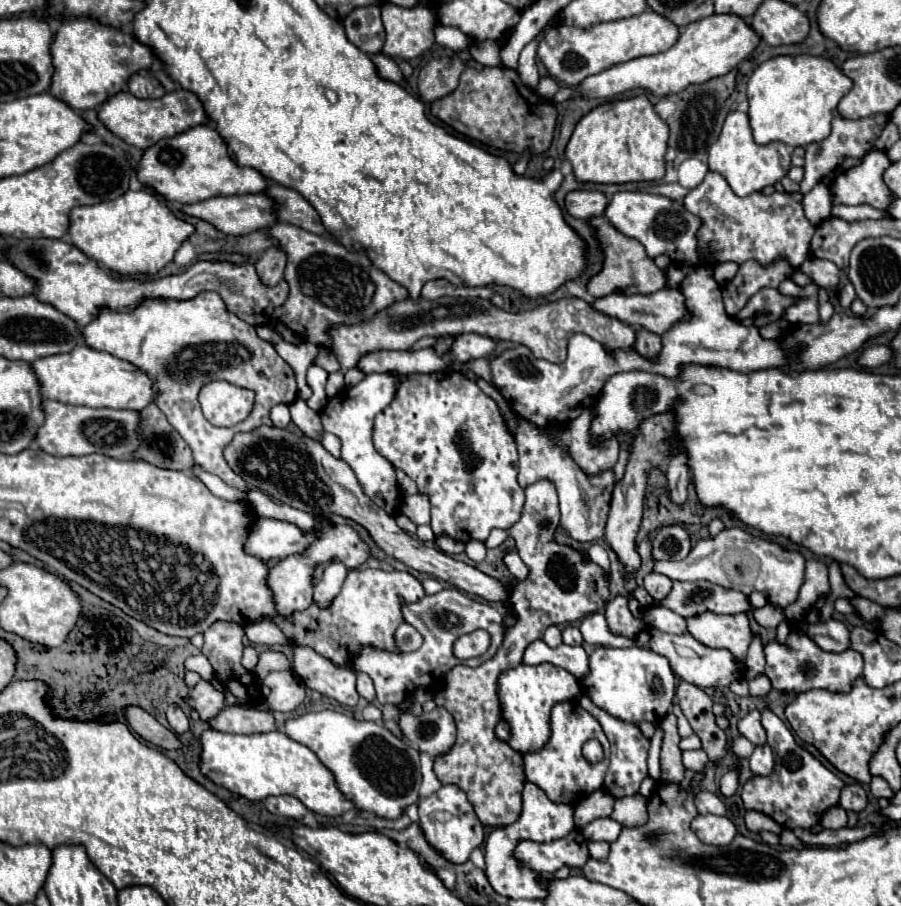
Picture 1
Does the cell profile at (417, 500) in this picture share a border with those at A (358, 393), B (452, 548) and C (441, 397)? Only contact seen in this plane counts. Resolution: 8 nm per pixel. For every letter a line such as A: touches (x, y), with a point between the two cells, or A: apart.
A: touches (401, 503)
B: apart
C: touches (430, 505)

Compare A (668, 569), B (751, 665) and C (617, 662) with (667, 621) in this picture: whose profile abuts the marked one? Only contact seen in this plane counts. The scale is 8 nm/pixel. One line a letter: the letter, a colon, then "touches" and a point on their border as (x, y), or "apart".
A: apart
B: apart
C: apart

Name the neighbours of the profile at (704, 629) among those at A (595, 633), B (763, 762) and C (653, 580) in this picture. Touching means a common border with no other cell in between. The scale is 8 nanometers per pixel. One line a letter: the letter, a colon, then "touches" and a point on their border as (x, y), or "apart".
A: apart
B: apart
C: apart

